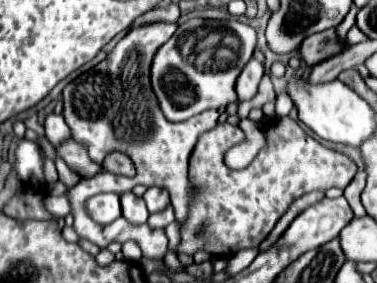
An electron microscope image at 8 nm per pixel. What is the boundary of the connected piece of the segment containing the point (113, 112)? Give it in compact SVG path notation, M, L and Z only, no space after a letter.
M153 23L137 27L127 33L115 49L91 71L79 75L63 89L63 117L71 127L71 135L77 143L87 147L95 163L113 153L125 153L137 169L133 177L135 185L161 185L169 189L175 221L181 225L189 215L189 203L193 197L189 181L189 155L197 145L197 139L217 125L219 113L209 109L181 123L169 123L159 109L159 101L151 89L149 71L157 49L171 39L177 25Z

